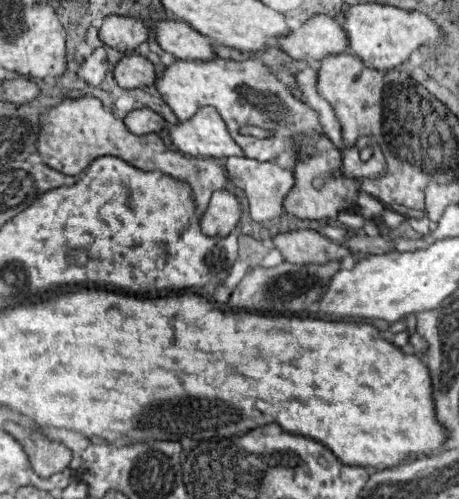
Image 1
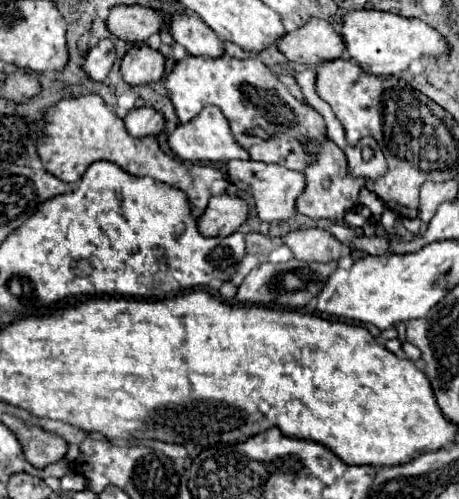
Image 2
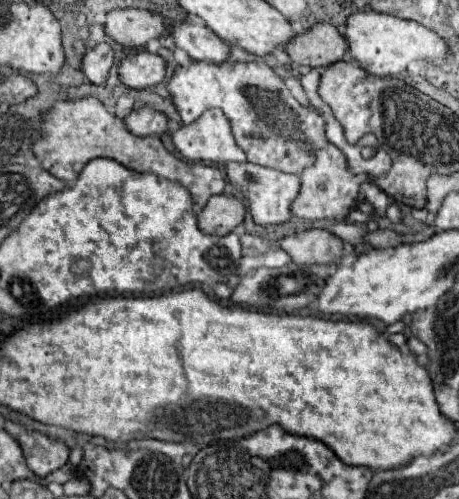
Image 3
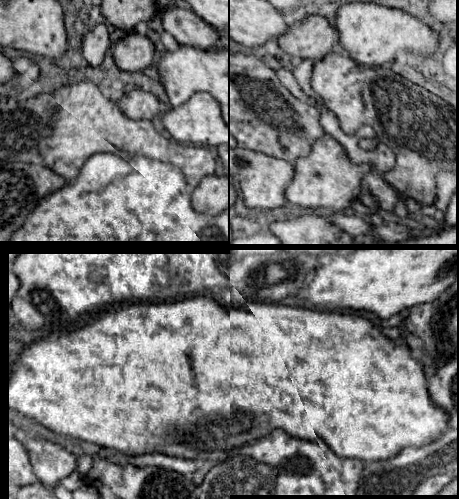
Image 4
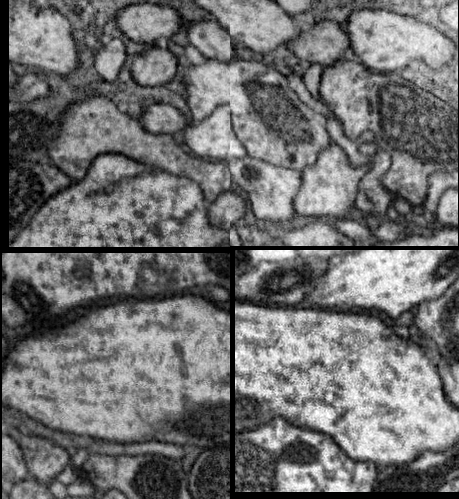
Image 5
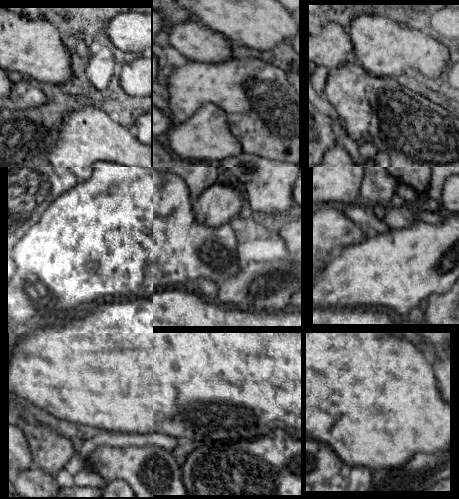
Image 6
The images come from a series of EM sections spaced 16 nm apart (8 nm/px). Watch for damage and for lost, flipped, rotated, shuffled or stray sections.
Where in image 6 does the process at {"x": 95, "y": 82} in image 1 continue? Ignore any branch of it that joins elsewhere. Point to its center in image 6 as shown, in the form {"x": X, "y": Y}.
{"x": 100, "y": 67}

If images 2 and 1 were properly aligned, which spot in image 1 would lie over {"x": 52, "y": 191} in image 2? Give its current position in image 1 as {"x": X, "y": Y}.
{"x": 53, "y": 183}

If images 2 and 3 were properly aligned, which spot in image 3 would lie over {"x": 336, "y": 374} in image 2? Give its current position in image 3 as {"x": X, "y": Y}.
{"x": 338, "y": 373}

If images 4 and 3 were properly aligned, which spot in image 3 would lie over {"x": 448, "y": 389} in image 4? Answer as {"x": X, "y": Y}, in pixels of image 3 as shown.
{"x": 458, "y": 398}

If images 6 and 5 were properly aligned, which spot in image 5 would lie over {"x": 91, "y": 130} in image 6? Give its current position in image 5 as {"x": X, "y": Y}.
{"x": 97, "y": 122}

